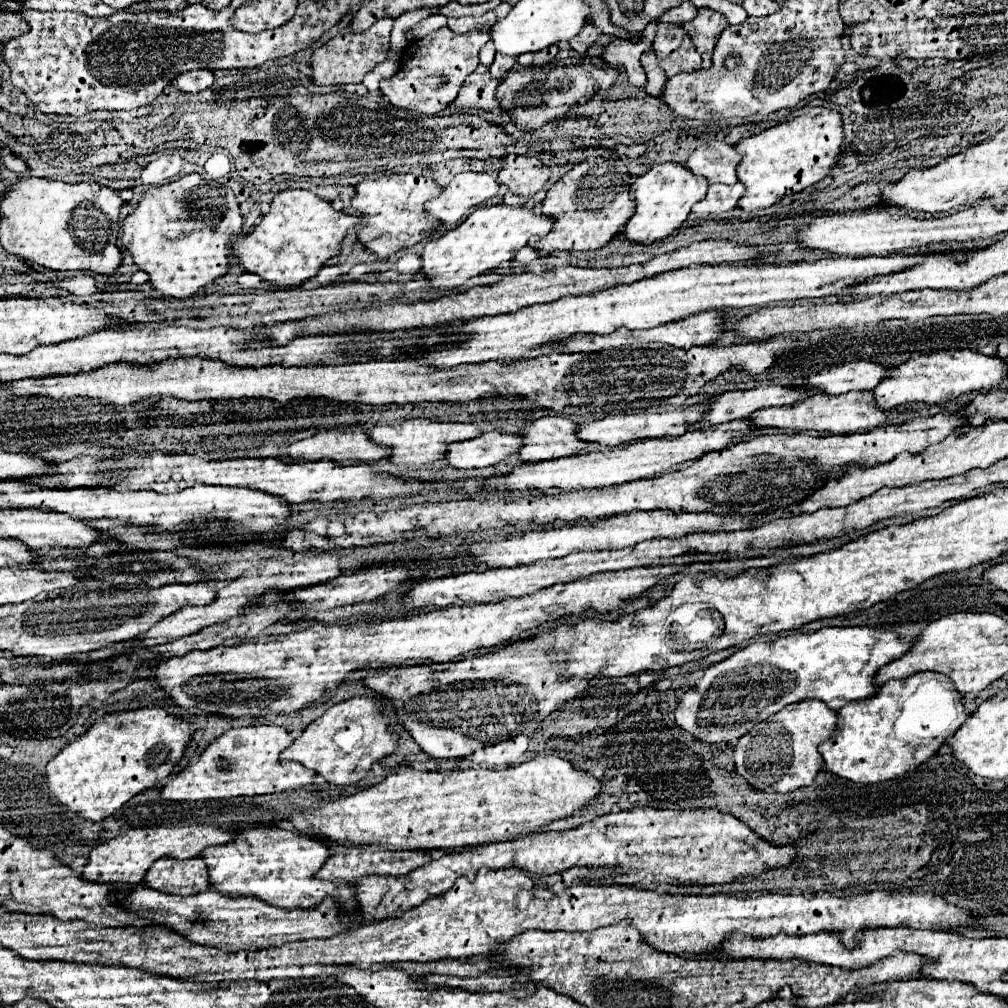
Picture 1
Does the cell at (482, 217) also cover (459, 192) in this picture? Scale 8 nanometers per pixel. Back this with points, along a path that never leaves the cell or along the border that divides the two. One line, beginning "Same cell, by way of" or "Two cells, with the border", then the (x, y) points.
Two cells, with the border (476, 209), (476, 207), (483, 204)

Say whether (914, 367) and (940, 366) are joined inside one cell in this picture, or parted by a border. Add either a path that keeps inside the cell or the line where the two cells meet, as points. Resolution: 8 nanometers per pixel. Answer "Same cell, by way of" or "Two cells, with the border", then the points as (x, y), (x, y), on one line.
Same cell, by way of (939, 367)

